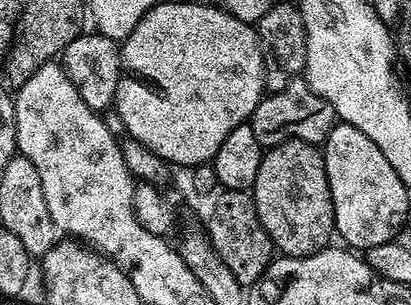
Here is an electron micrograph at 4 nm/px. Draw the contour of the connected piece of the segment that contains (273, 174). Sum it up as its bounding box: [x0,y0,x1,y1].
[252,141,336,257]

